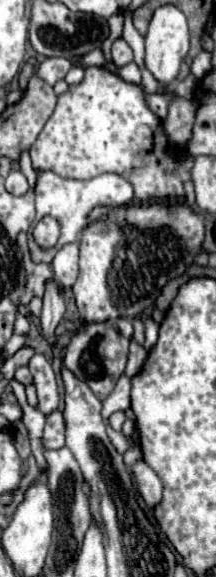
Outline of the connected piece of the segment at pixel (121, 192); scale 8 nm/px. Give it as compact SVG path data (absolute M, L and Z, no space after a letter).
M43 172L37 180L37 188L35 188L35 206L37 206L37 218L35 222L39 222L45 216L53 216L59 226L61 226L61 236L59 242L51 248L51 250L39 250L39 246L33 242L31 234L29 234L29 250L31 250L31 260L33 262L47 262L51 264L53 256L57 254L59 248L63 248L69 242L77 242L81 228L87 224L87 214L91 208L99 206L99 204L129 204L133 200L133 188L131 182L127 178L121 178L119 174L103 173L93 180L67 180L61 178L53 172Z

